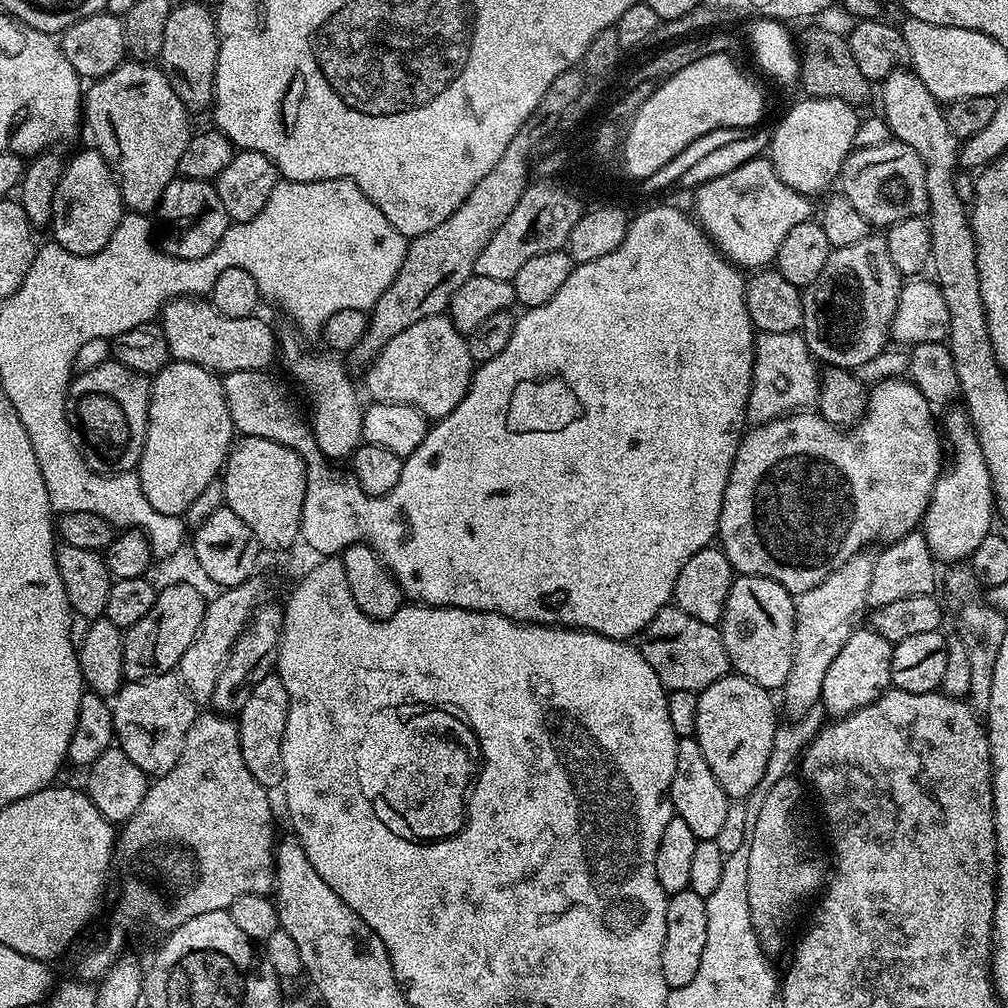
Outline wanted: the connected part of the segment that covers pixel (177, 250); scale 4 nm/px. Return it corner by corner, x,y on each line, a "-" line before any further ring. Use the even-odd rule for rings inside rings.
177,175
175,180
166,186
158,205
158,248
174,258
202,258
214,250
216,243
226,234
230,221
222,198
218,198
215,183
210,180
195,180

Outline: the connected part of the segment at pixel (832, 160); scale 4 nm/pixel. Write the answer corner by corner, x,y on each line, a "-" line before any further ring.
803,98
780,120
777,128
771,129
772,143
770,159
774,170
788,186
803,193
809,198
816,198
819,192
827,193
828,187
837,183
840,175
840,165
854,151
854,134
858,130
861,117
856,116
857,109
838,98

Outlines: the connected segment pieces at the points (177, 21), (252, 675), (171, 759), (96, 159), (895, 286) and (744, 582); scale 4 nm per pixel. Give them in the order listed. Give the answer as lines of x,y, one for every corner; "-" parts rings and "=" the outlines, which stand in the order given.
180,4
171,9
163,35
158,67
164,71
174,94
182,98
189,110
207,109
212,103
214,78
220,40
216,36
216,18
213,9
204,4
=
265,602
253,611
251,620
234,642
218,674
218,686
214,686
214,694
210,701
215,711
235,717
246,706
246,702
250,702
252,688
258,686
262,678
273,675
276,659
280,653
280,627
283,624
284,613
279,603
276,605
=
160,673
145,680
127,681
110,705
117,747
149,777
169,773
182,754
186,733
198,714
197,703
185,690
179,675
=
98,151
80,152
65,163
62,178
54,190
51,239
70,254
93,256
110,242
110,234
118,230
118,222
122,222
125,211
120,182
112,165
=
870,234
862,242
833,248
822,266
822,274
803,289
802,335
821,365
859,370
890,344
892,319
898,306
902,277
890,262
883,235
=
737,575
730,586
719,622
731,671
769,690
783,689
794,662
796,602
778,582
761,576

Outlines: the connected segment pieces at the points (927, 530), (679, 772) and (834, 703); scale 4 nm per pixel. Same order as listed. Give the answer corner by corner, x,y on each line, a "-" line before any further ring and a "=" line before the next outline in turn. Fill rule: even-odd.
952,406
942,416
942,434
950,445
950,461
947,470
935,486
928,508
924,512
922,531
937,561
964,562
978,550
982,538
994,528
996,511
995,496
992,493
990,470
983,458
982,447
975,433
974,422
964,406
=
680,738
676,742
676,761
674,762
674,778
666,793
675,815
690,826
697,840
714,840
718,830
722,830
730,797
718,786
718,778
714,778
714,770
706,763
702,755
702,746
698,746
695,738
=
861,626
838,650
838,658
830,662
830,670
826,670
826,678
822,678
820,704
829,712
829,717
848,716
851,712
862,710
862,706
870,706
883,692
888,691
890,678
890,662
892,661
893,644
882,634
875,632
871,626

